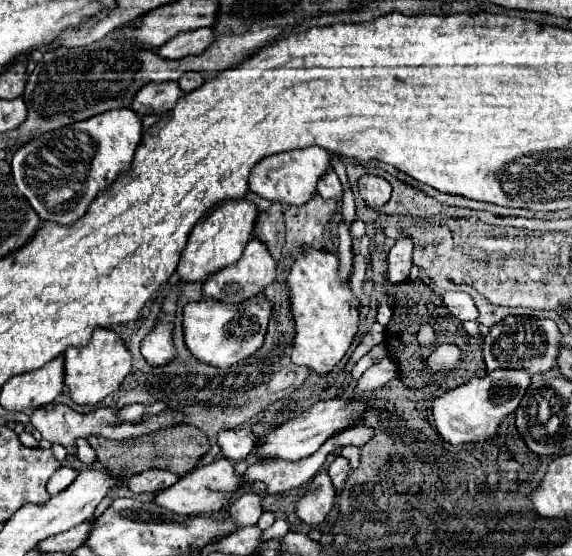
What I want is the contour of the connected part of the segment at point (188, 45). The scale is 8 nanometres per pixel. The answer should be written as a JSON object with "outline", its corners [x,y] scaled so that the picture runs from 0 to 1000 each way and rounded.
{"outline":[[[339,52],[325,59],[311,59],[290,81],[283,81],[273,99],[290,106],[315,106],[325,99],[346,99],[371,77],[371,56],[367,52]]]}

